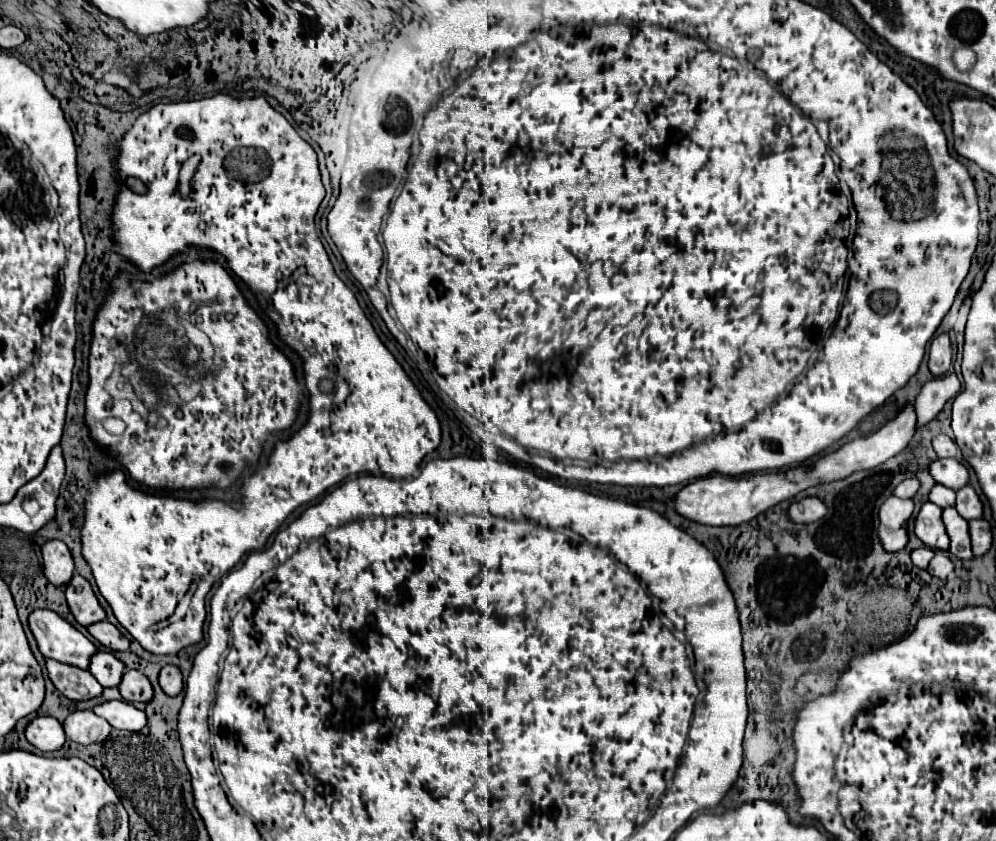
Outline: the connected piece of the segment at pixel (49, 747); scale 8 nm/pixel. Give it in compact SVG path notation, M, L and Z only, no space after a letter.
M37 716L25 730L27 740L41 752L55 752L59 750L67 736L63 732L63 724L51 716Z

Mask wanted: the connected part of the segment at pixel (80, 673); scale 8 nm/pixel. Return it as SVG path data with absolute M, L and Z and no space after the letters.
M47 660L47 670L57 690L61 690L61 694L65 694L71 700L89 700L97 698L103 692L103 686L89 670L57 660Z

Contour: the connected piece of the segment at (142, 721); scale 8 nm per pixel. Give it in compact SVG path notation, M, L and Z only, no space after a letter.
M111 700L103 702L93 708L95 714L103 716L113 728L127 730L127 732L139 732L143 726L147 726L147 716L143 710L135 708L133 704L125 700Z

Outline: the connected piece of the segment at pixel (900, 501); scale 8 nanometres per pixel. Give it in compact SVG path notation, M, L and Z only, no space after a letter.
M889 496L879 510L879 540L887 552L897 552L907 546L907 520L911 518L915 502L909 498Z

